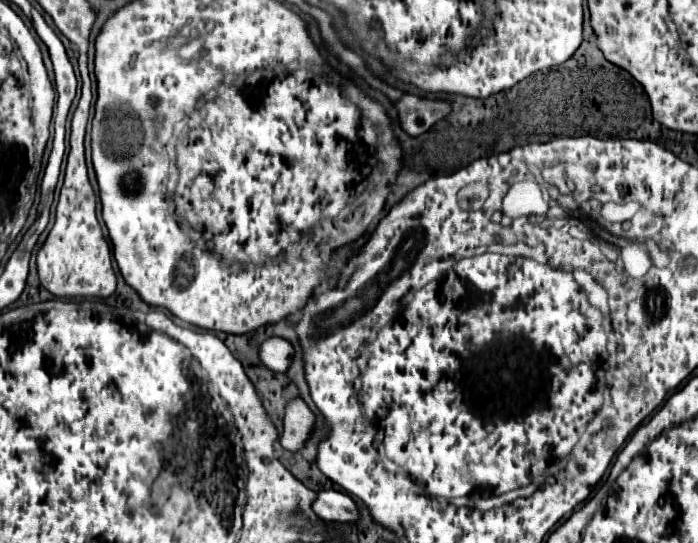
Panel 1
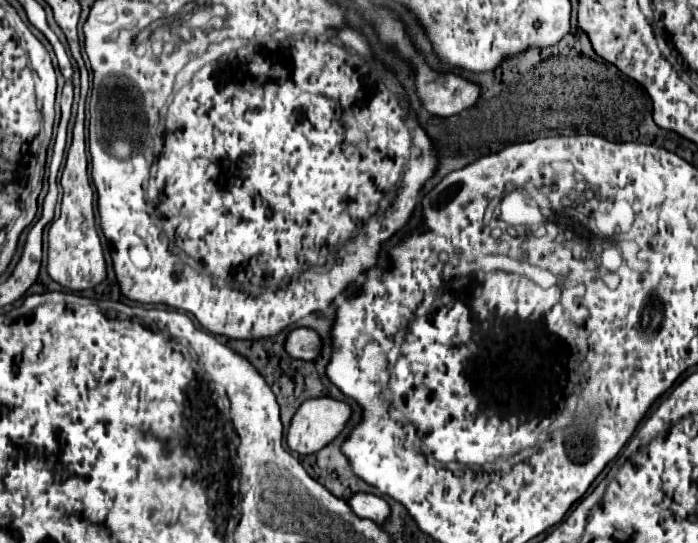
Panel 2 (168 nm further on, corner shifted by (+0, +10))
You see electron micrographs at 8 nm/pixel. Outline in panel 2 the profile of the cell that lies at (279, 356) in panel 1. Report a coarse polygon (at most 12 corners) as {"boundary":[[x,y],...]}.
{"boundary":[[312,328],[288,334],[286,352],[300,360],[316,360],[322,338]]}

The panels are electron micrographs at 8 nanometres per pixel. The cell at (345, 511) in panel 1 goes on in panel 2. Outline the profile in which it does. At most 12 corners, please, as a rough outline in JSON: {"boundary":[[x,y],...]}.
{"boundary":[[354,494],[348,504],[360,518],[384,524],[390,506],[376,494]]}

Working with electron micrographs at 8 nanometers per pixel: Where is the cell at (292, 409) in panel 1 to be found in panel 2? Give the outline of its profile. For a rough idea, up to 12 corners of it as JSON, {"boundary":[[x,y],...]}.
{"boundary":[[310,398],[292,418],[288,446],[314,454],[352,416],[334,398]]}

